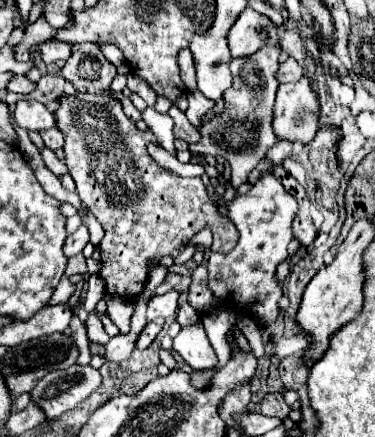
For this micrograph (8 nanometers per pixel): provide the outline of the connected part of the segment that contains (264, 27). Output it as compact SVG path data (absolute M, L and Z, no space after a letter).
M246 8L228 32L228 46L234 58L252 56L264 44L278 44L278 30L272 20L254 8Z

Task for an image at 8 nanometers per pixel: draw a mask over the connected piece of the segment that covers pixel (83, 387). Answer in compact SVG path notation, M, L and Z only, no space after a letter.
M74 364L66 370L56 370L44 376L30 392L48 418L58 418L82 404L94 390L102 386L102 374L88 366Z

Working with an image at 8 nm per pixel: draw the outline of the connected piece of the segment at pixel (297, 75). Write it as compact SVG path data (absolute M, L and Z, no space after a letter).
M288 58L282 66L280 66L280 72L278 72L278 82L296 82L304 76L304 68L294 60L294 58Z

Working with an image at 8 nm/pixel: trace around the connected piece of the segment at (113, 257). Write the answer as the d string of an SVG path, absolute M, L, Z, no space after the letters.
M90 94L84 96L62 96L58 98L58 110L54 112L56 128L66 136L64 152L66 152L66 166L70 176L76 182L78 196L82 204L94 214L94 218L104 228L104 240L100 242L100 256L102 256L102 270L100 276L106 282L108 294L118 294L126 298L134 298L138 292L144 290L148 278L148 260L160 260L170 256L182 240L196 236L200 230L210 228L214 234L212 252L228 254L238 240L236 226L220 216L218 208L208 200L206 188L202 178L182 178L170 170L160 168L146 150L148 142L156 142L152 132L142 132L138 126L126 118L122 104L112 94Z

